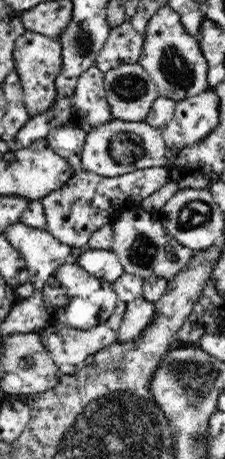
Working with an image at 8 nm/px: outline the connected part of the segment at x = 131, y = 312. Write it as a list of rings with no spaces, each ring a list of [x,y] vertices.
[[[142,296],[126,303],[117,341],[126,343],[139,338],[139,335],[144,333],[145,328],[153,320],[154,314],[154,302],[149,302]]]

